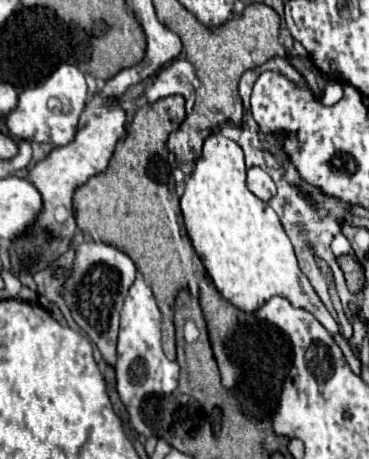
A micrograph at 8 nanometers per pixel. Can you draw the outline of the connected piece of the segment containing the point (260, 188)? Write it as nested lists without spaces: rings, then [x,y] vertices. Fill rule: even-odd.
[[[254,166],[254,168],[248,168],[248,178],[246,178],[246,186],[252,194],[256,194],[260,200],[270,200],[274,196],[274,182],[272,178],[268,176],[268,172],[264,172],[262,168]]]

